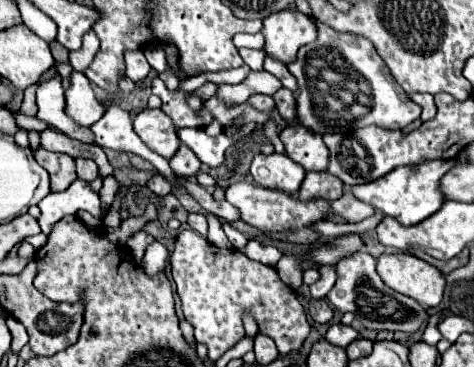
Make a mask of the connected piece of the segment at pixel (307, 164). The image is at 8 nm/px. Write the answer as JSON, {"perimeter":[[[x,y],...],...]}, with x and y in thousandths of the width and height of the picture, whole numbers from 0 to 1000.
{"perimeter":[[[605,343],[593,354],[593,387],[601,392],[601,420],[639,452],[648,469],[681,469],[694,452],[694,409],[677,365],[643,354],[643,343]]]}

